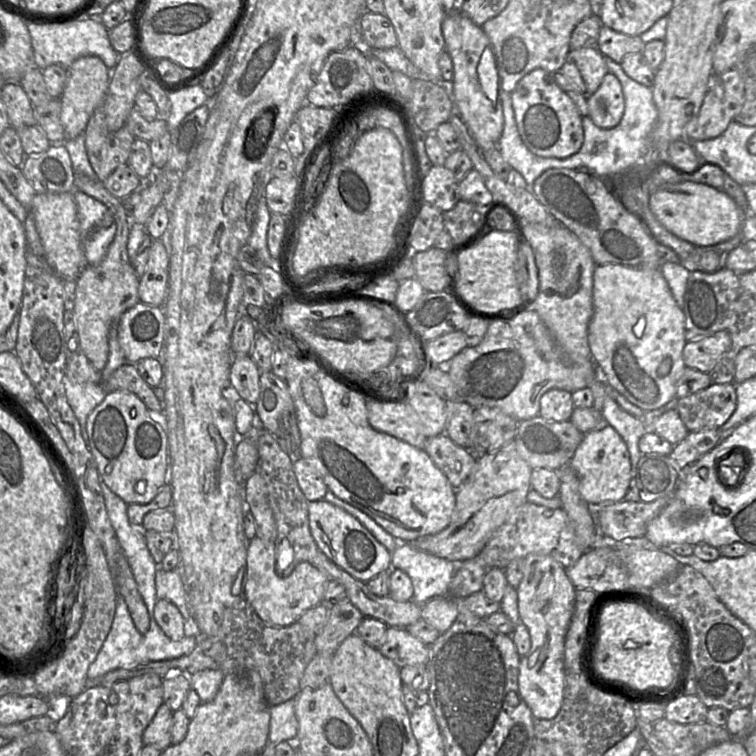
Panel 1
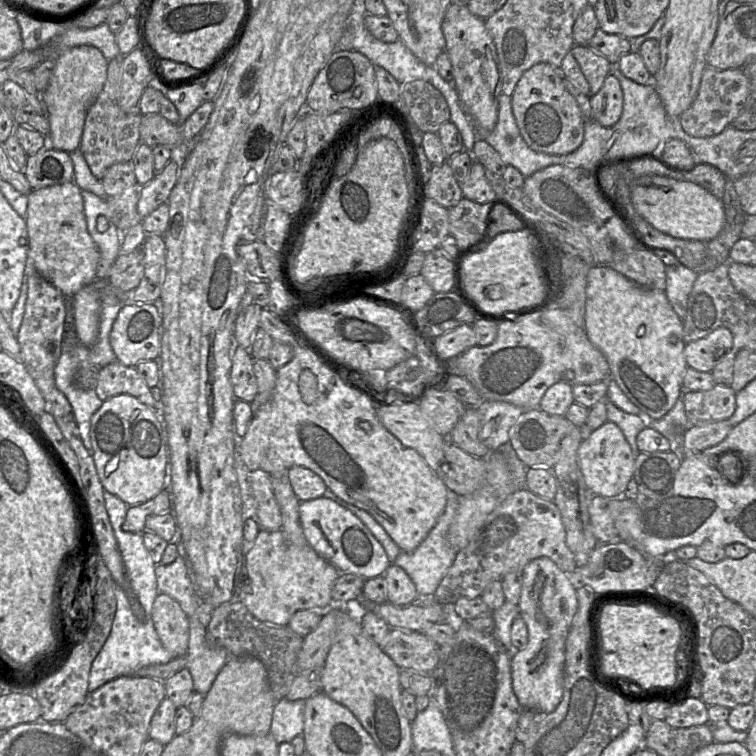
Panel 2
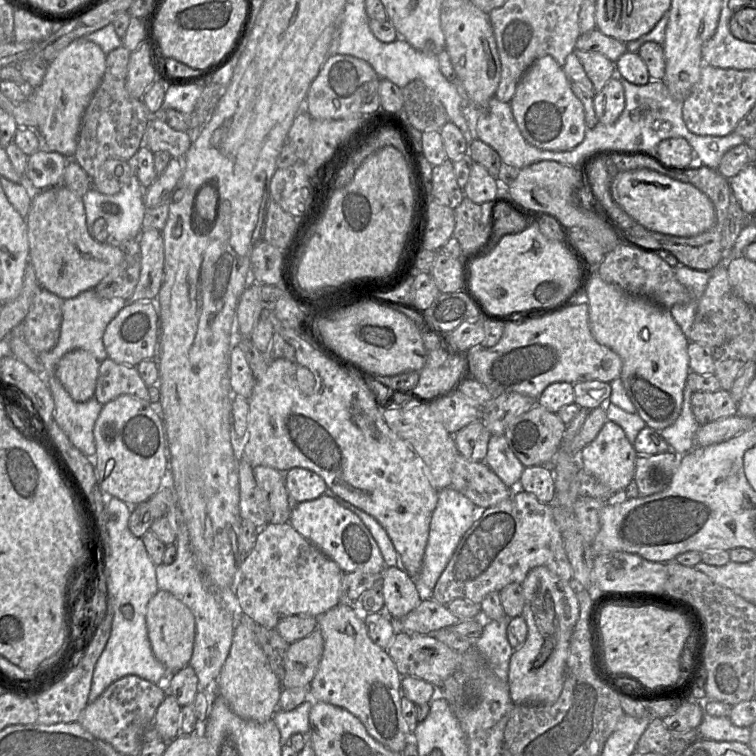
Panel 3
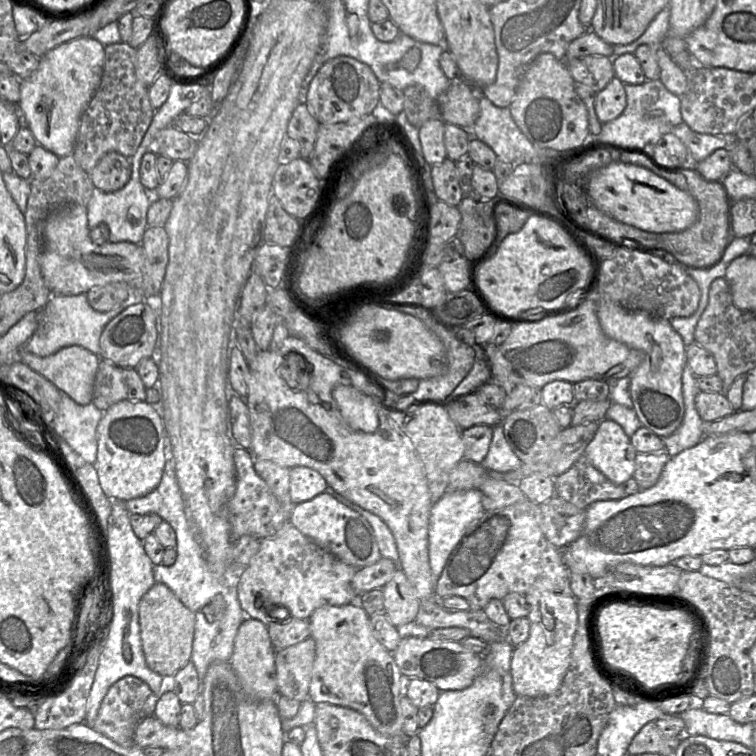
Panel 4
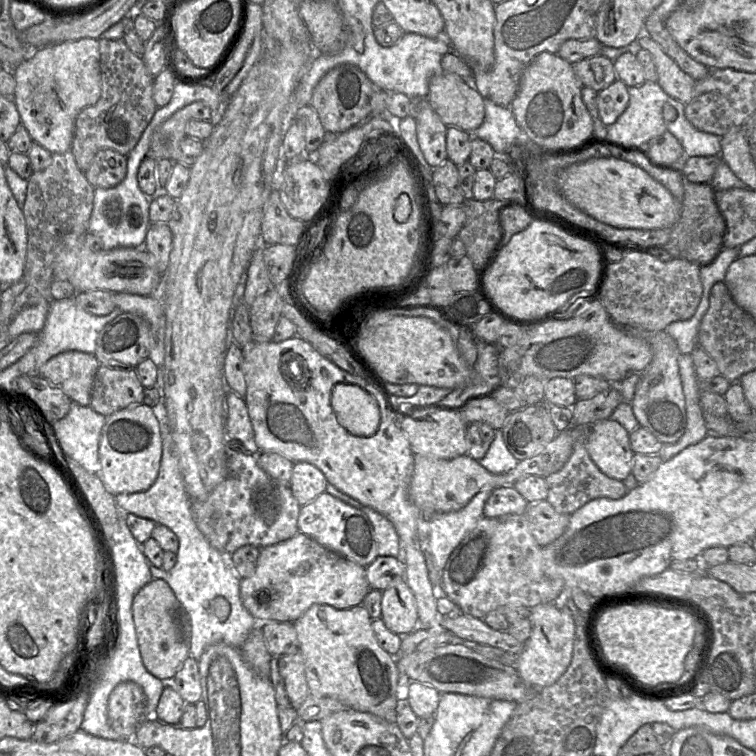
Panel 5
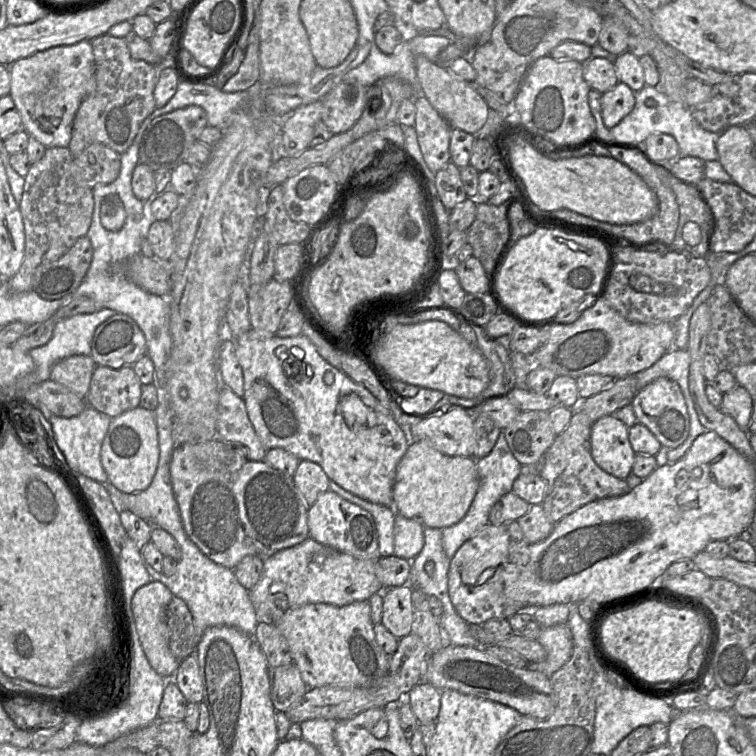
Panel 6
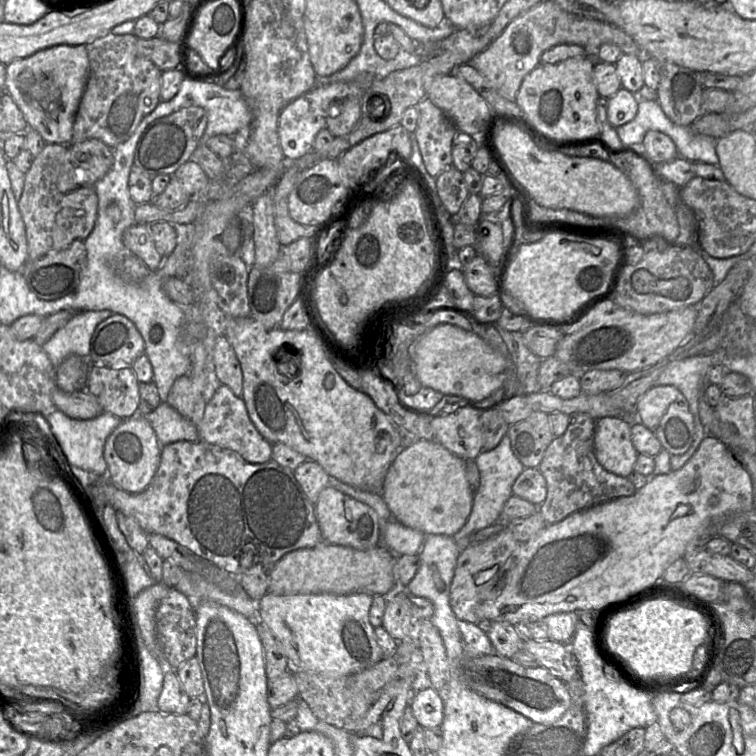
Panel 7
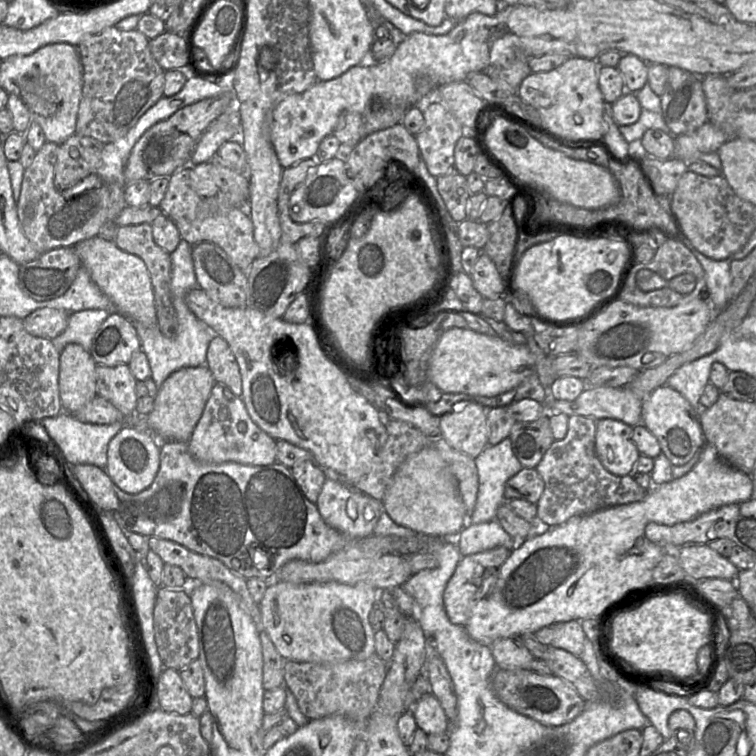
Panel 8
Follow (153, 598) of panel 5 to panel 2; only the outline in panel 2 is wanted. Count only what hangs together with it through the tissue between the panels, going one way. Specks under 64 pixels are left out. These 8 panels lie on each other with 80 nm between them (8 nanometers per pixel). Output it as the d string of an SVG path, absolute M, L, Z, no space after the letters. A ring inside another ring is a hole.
M159 593L153 602L152 620L159 640L173 658L186 655L189 643L189 619L179 603Z

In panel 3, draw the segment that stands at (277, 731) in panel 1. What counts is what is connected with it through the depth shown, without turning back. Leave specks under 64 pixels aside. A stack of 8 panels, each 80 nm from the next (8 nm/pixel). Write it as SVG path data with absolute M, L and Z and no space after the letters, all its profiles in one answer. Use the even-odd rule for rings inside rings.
M307 699L291 711L285 711L280 708L275 711L273 721L280 732L281 745L289 742L290 737L295 733L306 734L308 732L309 714L315 702L318 701Z

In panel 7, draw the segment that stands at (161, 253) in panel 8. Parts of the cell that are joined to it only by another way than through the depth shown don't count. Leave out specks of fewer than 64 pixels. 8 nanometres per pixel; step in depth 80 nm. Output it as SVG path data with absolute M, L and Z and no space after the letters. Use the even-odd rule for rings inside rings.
M134 224L123 233L123 243L125 247L144 261L150 271L157 271L163 261L153 241L150 224Z

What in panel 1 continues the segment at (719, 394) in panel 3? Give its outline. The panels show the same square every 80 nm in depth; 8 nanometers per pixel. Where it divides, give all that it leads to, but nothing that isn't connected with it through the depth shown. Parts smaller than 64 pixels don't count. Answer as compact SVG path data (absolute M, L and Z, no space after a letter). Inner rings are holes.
M712 383L707 388L678 399L677 412L688 431L718 429L725 424L736 410L736 385Z

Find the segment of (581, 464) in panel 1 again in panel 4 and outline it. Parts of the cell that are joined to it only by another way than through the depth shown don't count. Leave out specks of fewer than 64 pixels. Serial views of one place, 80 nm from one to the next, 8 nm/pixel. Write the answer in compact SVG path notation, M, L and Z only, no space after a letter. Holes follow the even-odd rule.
M605 418L599 422L584 455L614 484L623 485L633 477L637 452L630 437L615 421Z

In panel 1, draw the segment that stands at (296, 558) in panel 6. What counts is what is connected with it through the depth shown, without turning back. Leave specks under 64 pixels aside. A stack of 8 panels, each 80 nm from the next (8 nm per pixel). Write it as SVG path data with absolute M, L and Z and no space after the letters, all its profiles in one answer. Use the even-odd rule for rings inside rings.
M255 536L247 546L247 581L245 585L245 599L249 602L257 615L269 626L284 627L298 621L308 609L323 602L325 584L328 576L307 561L299 562L287 576L283 576L276 569L277 544L265 541Z

